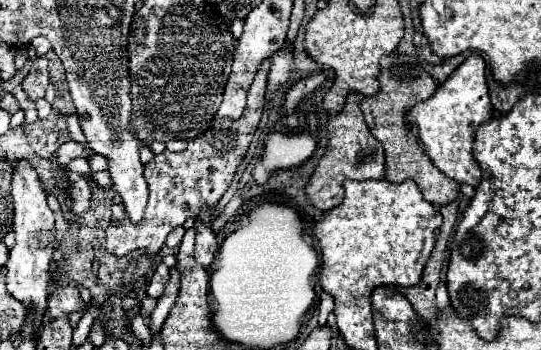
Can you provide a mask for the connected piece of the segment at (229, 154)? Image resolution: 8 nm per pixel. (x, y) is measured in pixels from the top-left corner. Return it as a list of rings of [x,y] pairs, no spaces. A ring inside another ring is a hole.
[[[264,61],[264,65],[260,67],[260,73],[256,75],[256,81],[248,89],[246,109],[238,121],[218,119],[212,123],[212,127],[206,133],[188,141],[188,147],[182,153],[164,151],[160,155],[154,155],[154,159],[148,165],[144,165],[144,179],[150,191],[144,217],[138,223],[132,223],[126,213],[120,221],[110,221],[106,229],[108,253],[116,257],[124,257],[134,251],[144,251],[148,257],[154,257],[162,249],[168,233],[174,227],[182,225],[188,217],[196,219],[204,207],[210,207],[210,209],[216,207],[216,203],[230,187],[234,171],[246,157],[252,137],[258,129],[260,117],[264,111],[268,69],[270,69],[270,61]]]

